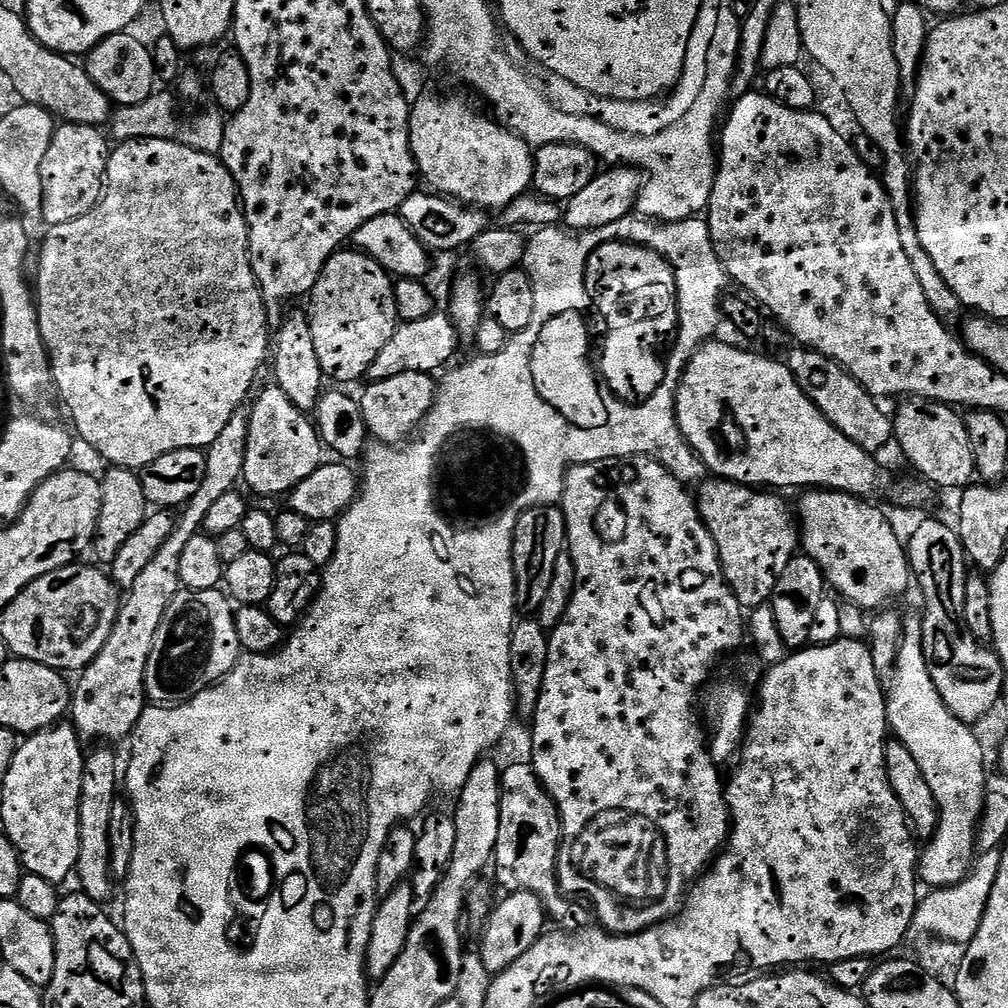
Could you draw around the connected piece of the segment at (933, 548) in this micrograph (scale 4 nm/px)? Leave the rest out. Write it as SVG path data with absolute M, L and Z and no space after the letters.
M928 518L922 522L919 531L915 532L906 547L911 575L920 583L924 591L924 649L923 663L930 678L934 678L934 686L938 686L938 694L942 694L942 702L959 720L975 722L982 718L991 707L1004 696L1004 679L1006 673L997 653L987 643L980 643L964 623L964 603L966 602L966 586L970 577L970 564L964 554L959 531L940 520Z

